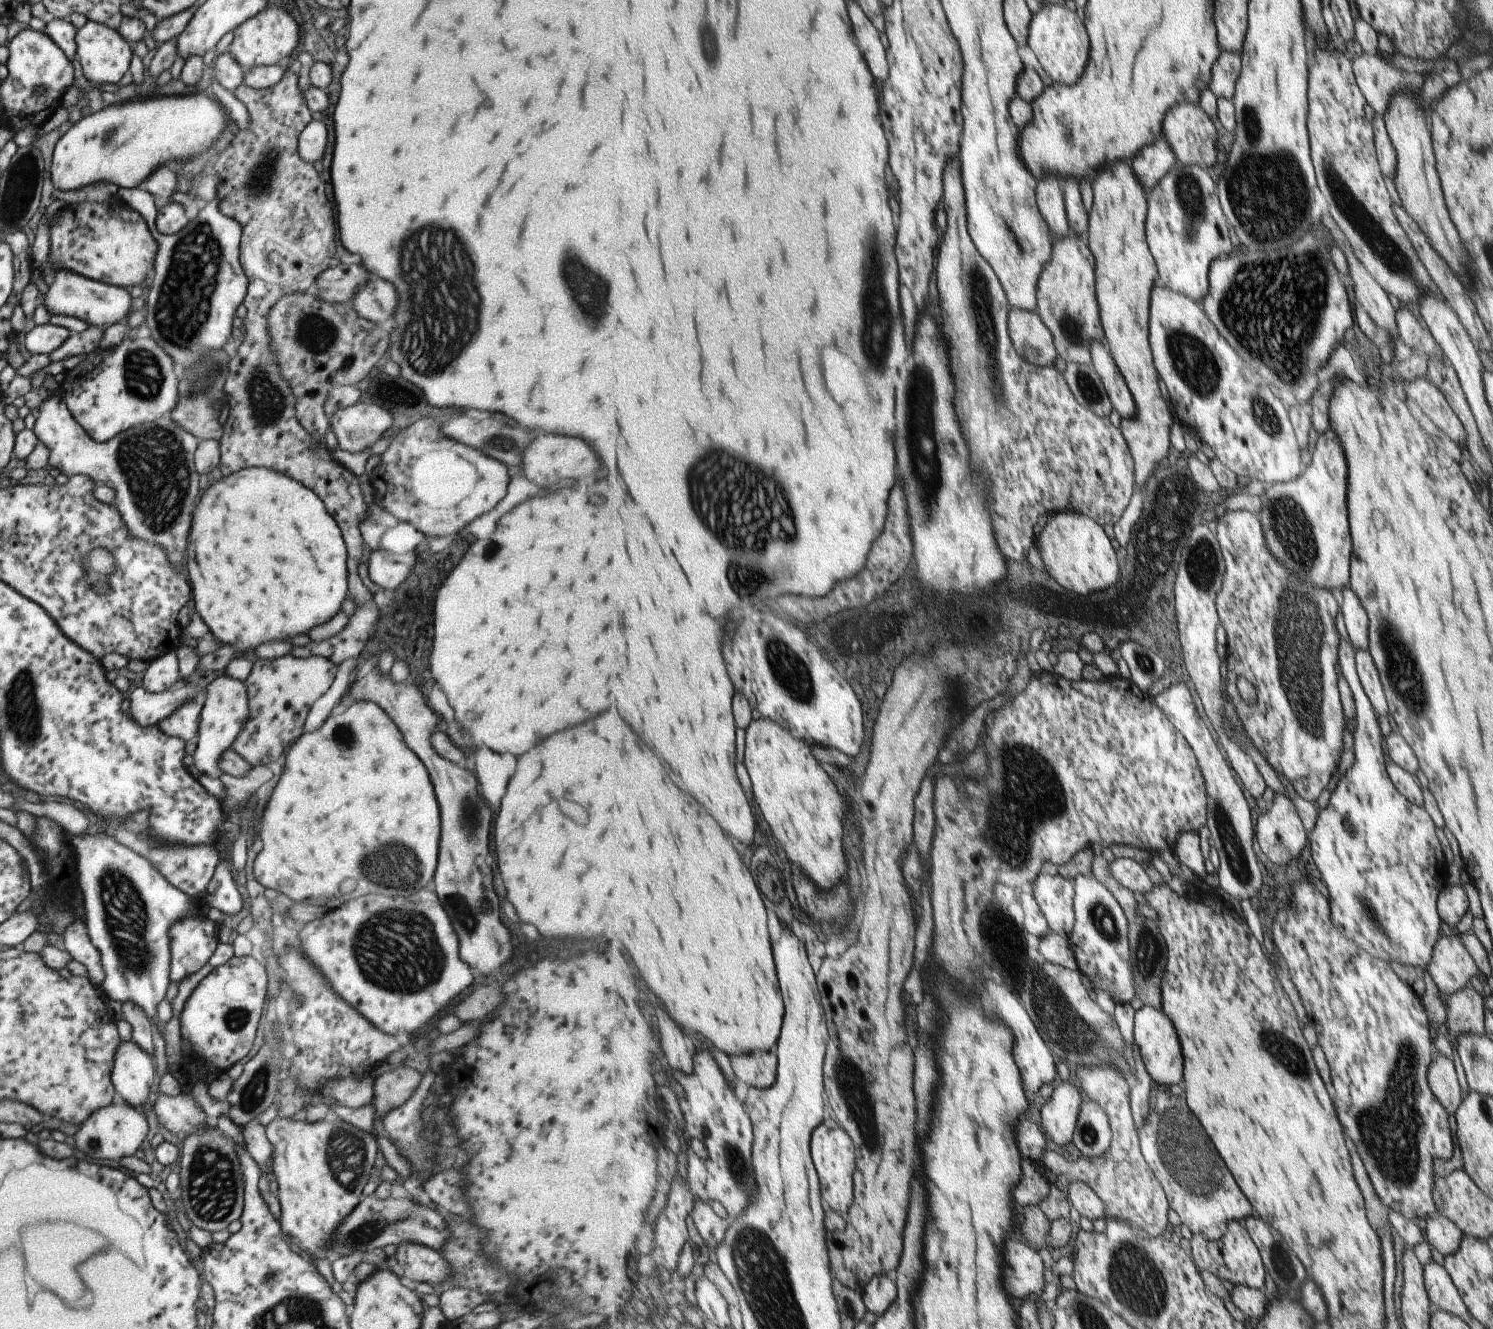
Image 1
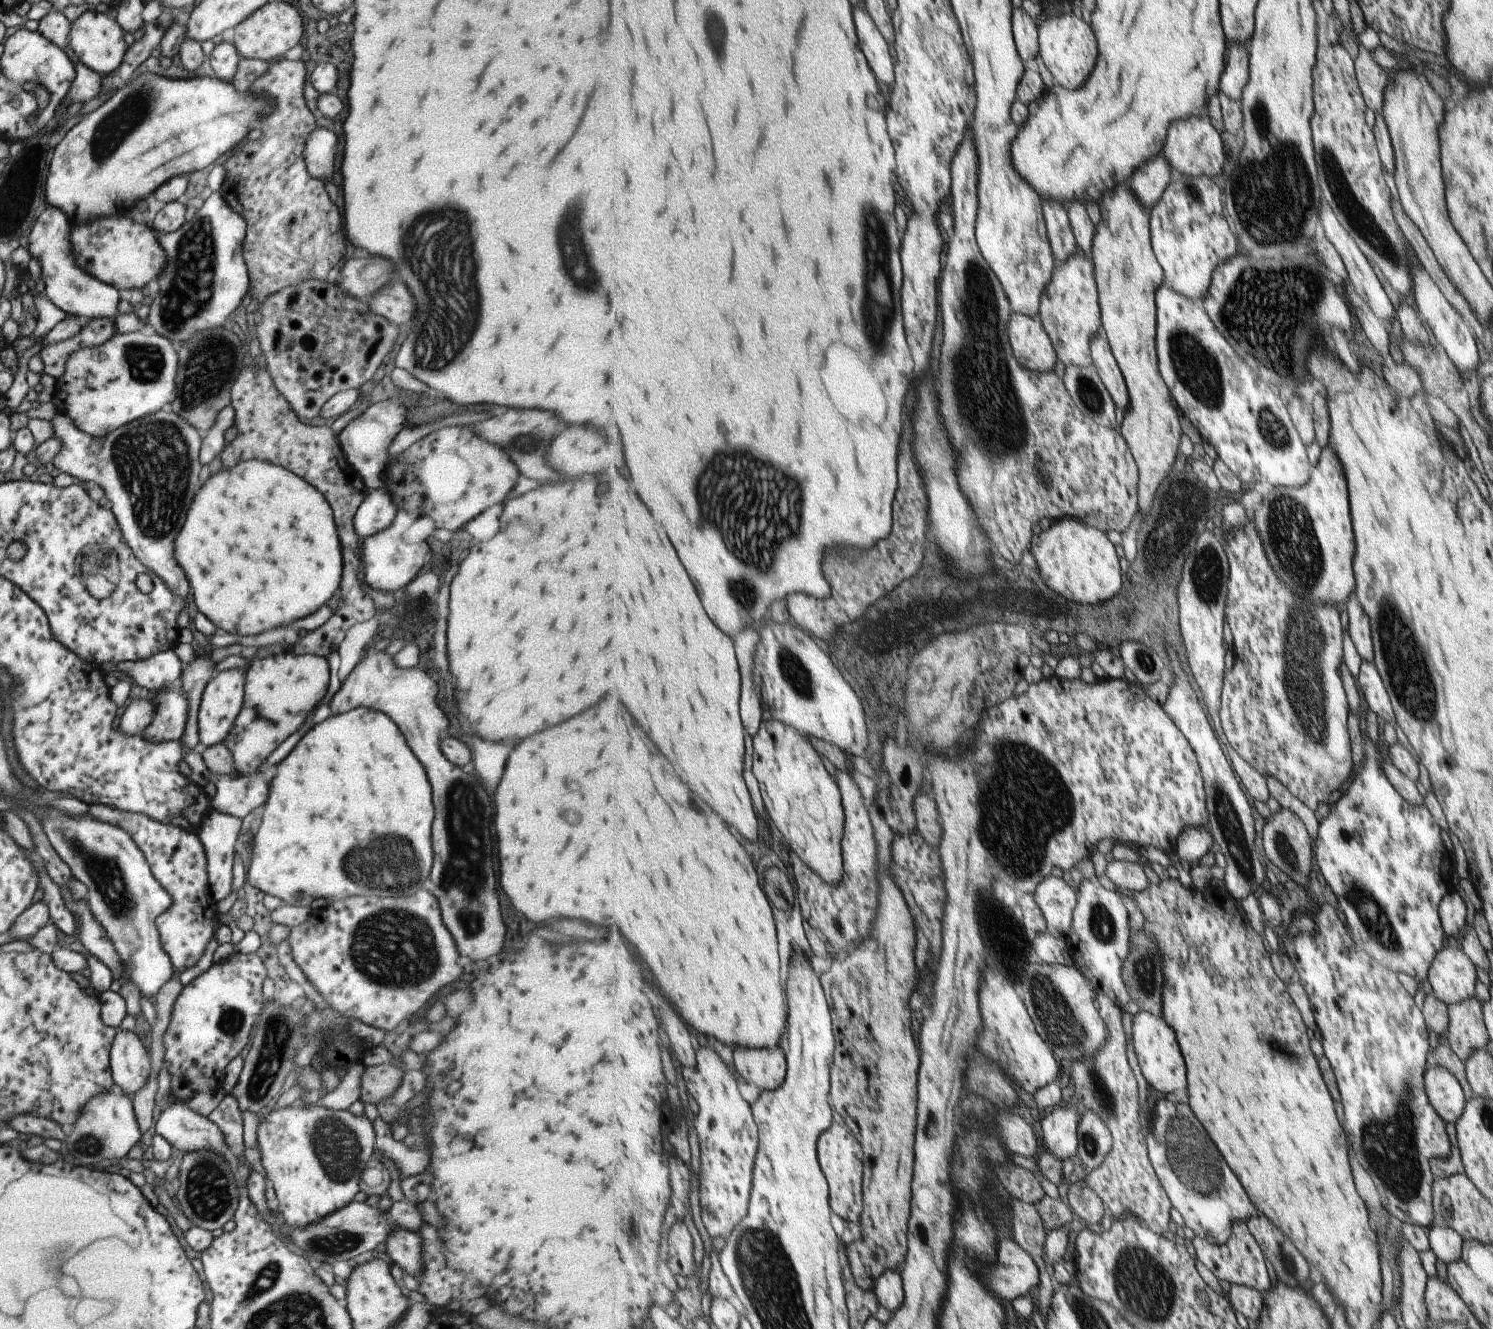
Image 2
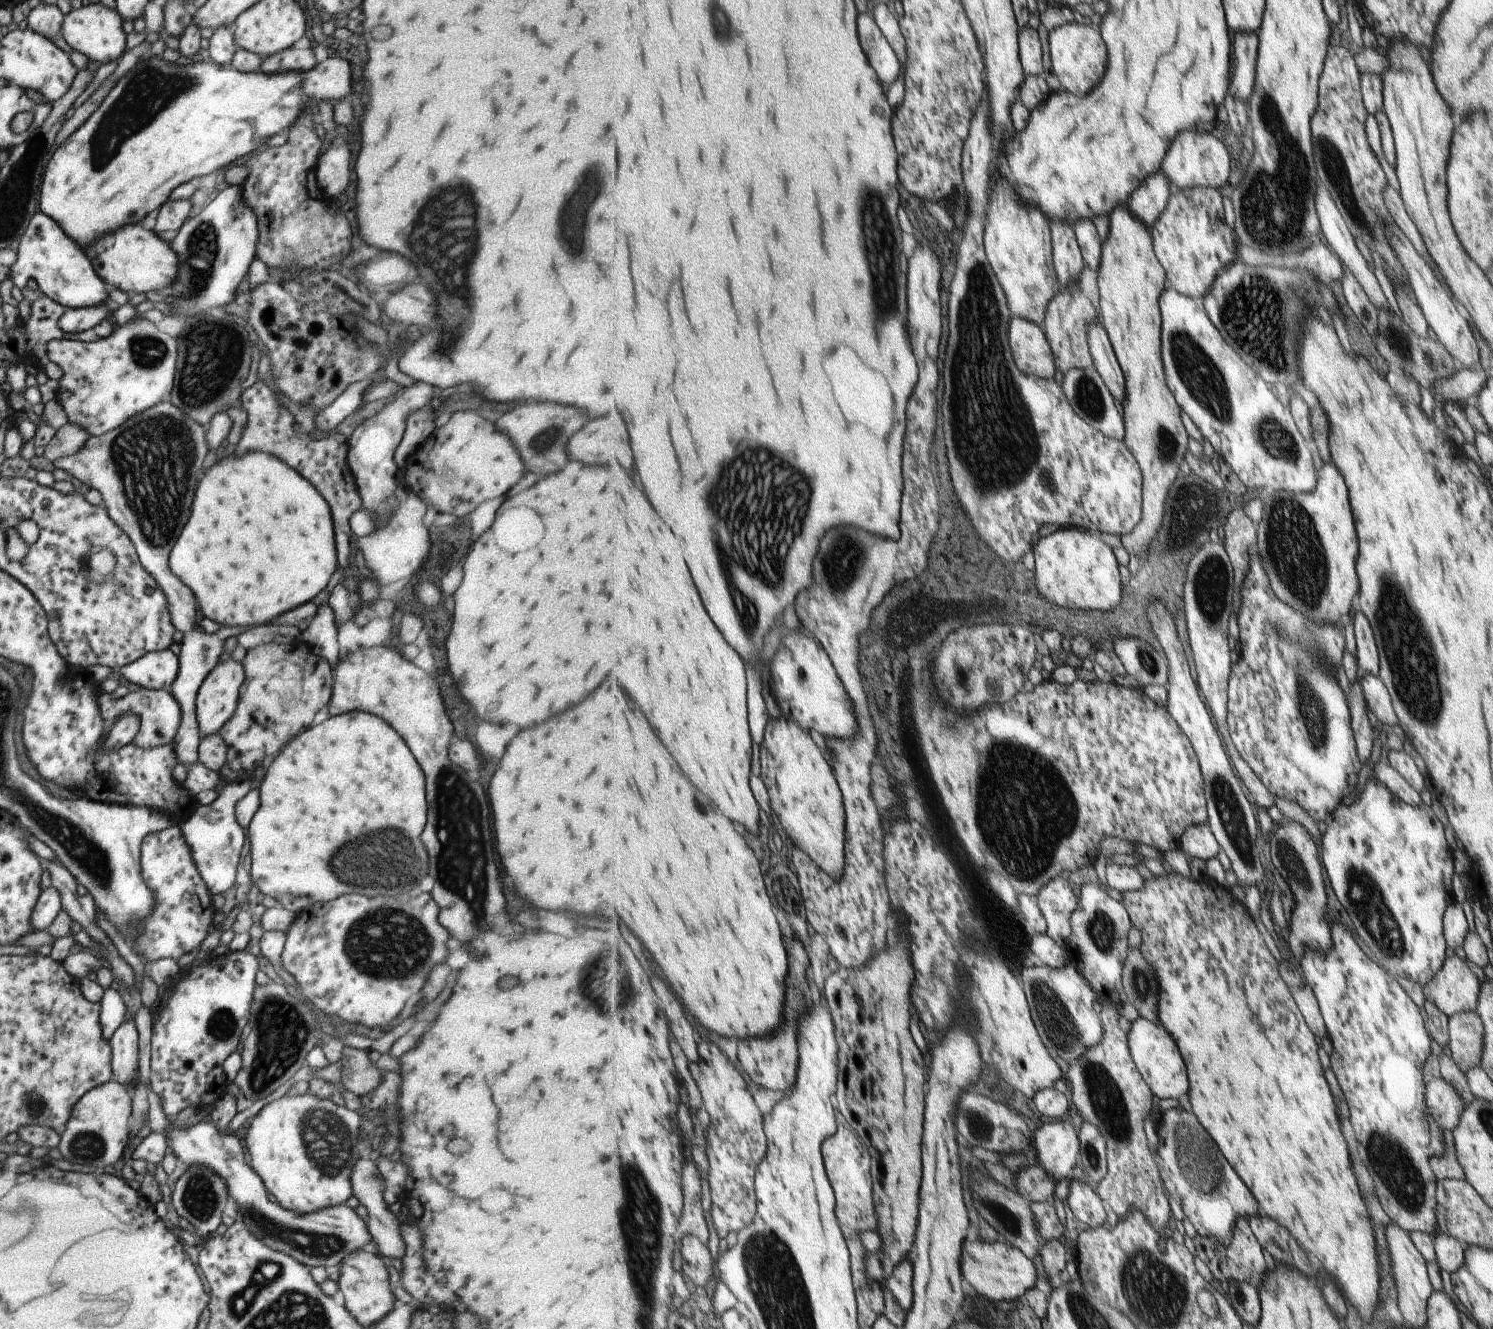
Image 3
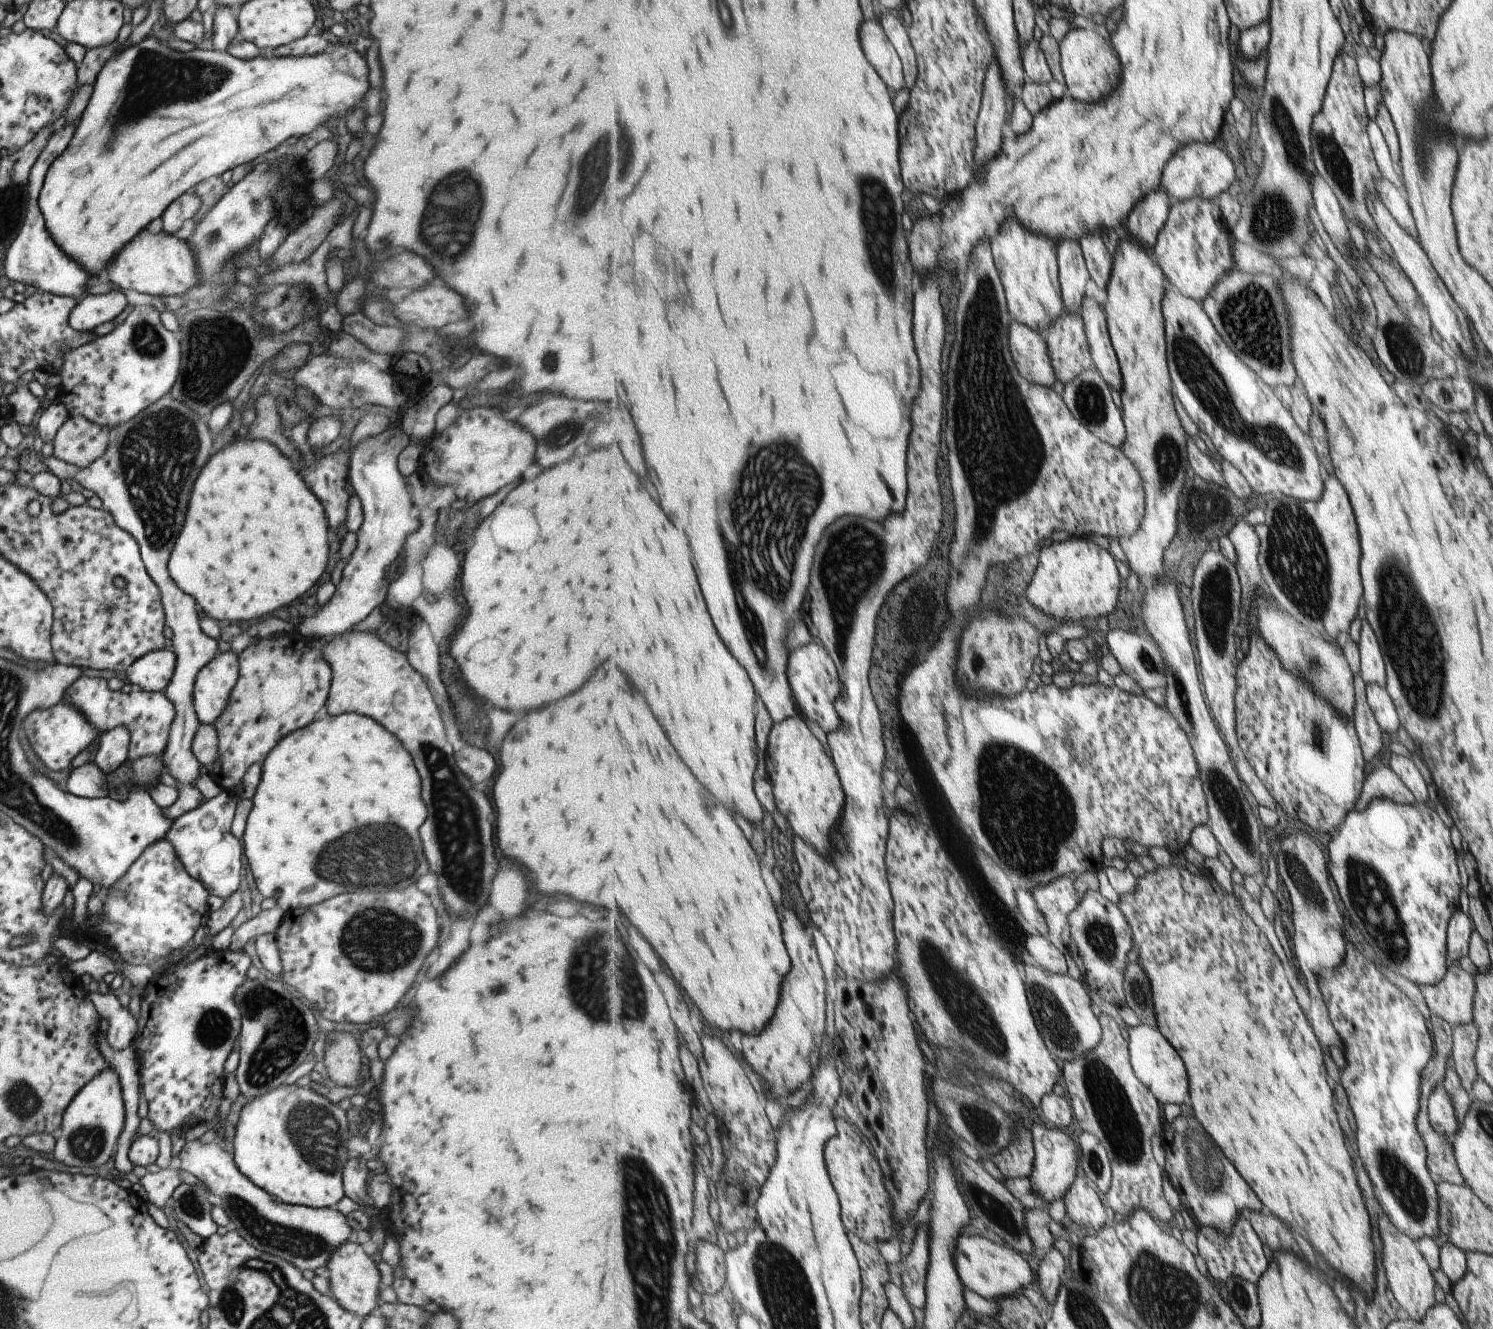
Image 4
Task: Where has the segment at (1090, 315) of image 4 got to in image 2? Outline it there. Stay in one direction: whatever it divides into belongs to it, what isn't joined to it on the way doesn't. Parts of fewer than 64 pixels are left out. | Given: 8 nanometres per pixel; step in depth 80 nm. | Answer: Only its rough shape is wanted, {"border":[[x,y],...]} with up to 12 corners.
{"border":[[1108,337],[1091,340],[1094,365],[1116,406],[1127,410],[1128,386]]}

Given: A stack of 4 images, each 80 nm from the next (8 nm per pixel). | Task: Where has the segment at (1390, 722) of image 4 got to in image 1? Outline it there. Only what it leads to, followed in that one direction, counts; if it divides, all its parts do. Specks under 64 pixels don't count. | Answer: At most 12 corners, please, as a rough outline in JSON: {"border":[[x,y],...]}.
{"border":[[1367,650],[1356,651],[1356,673],[1364,693],[1381,716],[1388,706]]}

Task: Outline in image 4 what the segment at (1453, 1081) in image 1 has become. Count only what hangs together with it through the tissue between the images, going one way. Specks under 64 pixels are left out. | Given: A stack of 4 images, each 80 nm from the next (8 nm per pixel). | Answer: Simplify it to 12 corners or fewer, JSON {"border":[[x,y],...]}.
{"border":[[1443,1087],[1427,1099],[1428,1120],[1440,1135],[1454,1135],[1458,1122]]}

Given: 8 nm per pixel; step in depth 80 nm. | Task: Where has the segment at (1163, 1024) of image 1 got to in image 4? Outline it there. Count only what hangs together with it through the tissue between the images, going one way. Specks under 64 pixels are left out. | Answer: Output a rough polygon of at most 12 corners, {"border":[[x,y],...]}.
{"border":[[1159,1028],[1126,1034],[1140,1081],[1162,1105],[1189,1100],[1179,1052]]}

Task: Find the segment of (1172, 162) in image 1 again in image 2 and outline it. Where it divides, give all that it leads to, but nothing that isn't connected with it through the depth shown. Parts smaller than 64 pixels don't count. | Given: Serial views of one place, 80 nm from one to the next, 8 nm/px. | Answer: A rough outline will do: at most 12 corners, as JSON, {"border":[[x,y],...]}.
{"border":[[1162,153],[1131,190],[1151,210],[1172,183],[1174,170]]}

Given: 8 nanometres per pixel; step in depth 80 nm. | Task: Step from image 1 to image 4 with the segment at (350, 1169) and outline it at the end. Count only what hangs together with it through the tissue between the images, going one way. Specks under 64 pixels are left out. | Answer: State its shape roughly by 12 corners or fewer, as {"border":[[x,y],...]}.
{"border":[[310,1087],[241,1107],[237,1170],[282,1203],[335,1208],[345,1112]]}

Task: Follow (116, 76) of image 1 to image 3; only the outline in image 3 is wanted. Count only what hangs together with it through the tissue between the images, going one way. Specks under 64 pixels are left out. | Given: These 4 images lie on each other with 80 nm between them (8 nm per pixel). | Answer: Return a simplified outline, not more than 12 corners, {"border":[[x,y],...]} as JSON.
{"border":[[98,1],[72,4],[60,36],[105,64],[125,46],[121,15]]}

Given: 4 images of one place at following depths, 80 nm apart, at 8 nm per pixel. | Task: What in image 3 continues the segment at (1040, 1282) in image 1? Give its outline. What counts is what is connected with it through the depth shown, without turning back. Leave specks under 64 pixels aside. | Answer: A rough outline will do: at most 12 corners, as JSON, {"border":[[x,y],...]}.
{"border":[[967,1240],[967,1282],[989,1300],[1017,1302],[1039,1274],[1022,1250]]}

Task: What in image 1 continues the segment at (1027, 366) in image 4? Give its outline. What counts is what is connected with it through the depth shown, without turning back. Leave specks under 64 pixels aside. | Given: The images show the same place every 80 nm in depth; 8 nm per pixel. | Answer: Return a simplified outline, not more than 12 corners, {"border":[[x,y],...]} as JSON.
{"border":[[1010,309],[1016,351],[1053,367],[1058,350],[1041,315]]}

